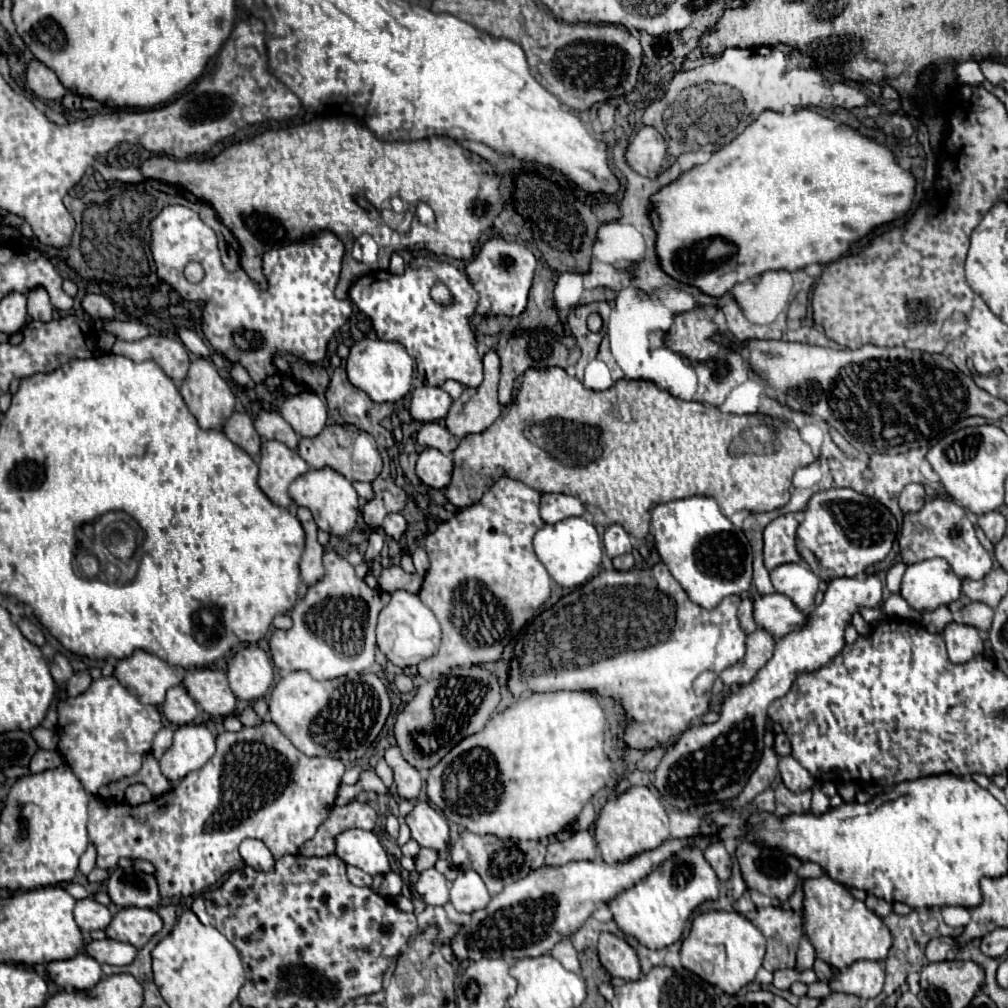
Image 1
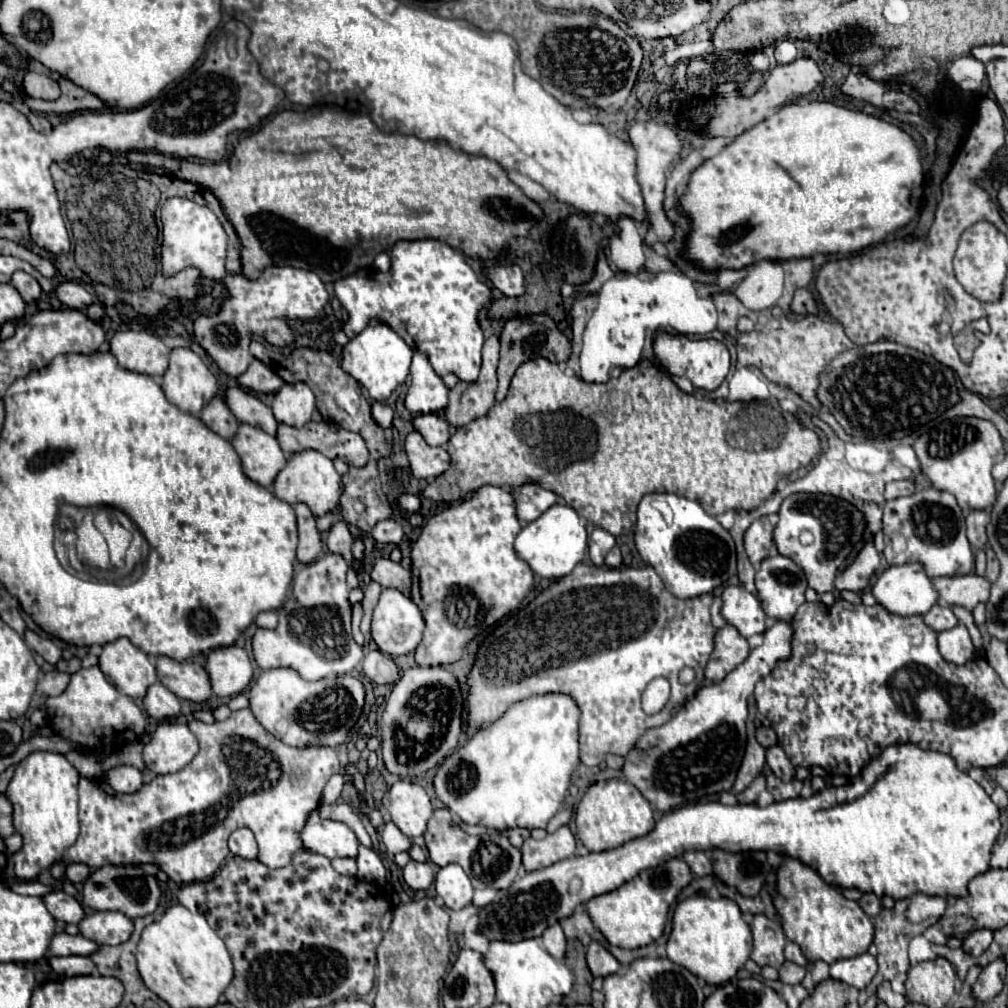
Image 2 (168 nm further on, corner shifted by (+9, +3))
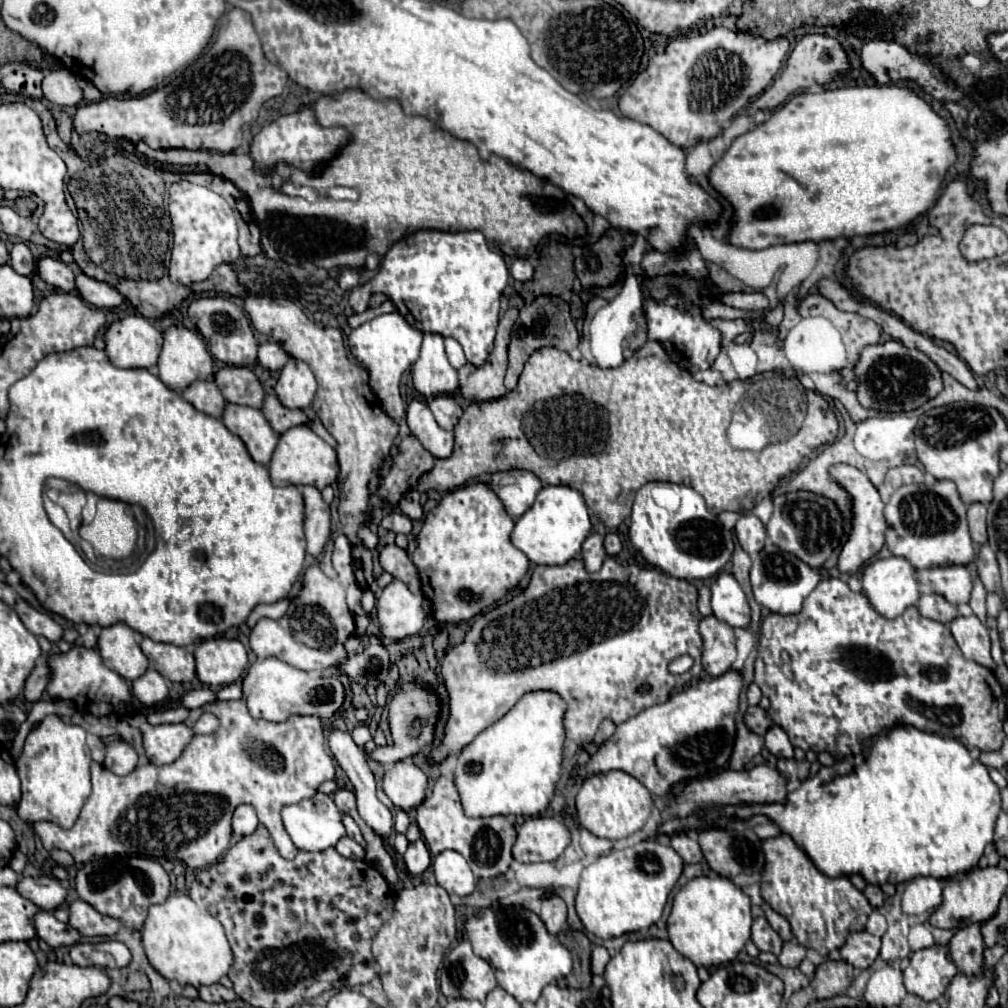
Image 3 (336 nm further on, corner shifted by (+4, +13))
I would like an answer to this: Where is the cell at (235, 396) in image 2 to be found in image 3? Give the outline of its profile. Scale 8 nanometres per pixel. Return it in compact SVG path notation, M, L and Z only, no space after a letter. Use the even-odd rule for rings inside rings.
M224 367L224 369L216 371L214 381L220 387L220 391L228 403L262 409L266 393L250 369L246 369L246 367Z

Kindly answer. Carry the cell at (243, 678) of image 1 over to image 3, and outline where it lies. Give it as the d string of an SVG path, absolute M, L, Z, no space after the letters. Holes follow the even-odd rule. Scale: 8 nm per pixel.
M206 639L196 645L196 675L210 687L224 687L240 681L248 651L238 639Z

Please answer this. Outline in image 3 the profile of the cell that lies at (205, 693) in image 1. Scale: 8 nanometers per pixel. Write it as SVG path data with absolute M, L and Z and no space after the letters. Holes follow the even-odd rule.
M148 637L142 639L140 647L148 657L150 667L162 673L162 677L168 677L174 683L190 683L196 679L194 655L188 649L170 643L156 643Z

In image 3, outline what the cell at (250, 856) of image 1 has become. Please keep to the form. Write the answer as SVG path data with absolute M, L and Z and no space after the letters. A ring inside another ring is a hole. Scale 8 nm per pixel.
M240 805L240 807L234 811L234 821L232 821L232 831L234 831L234 835L240 839L240 837L246 837L246 835L254 833L254 829L258 829L256 811L254 811L250 805Z

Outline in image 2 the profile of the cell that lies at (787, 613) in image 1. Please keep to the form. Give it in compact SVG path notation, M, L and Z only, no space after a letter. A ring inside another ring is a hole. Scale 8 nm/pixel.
M725 587L721 593L723 619L733 625L743 637L751 637L755 633L765 631L765 611L755 595L745 591L743 587Z

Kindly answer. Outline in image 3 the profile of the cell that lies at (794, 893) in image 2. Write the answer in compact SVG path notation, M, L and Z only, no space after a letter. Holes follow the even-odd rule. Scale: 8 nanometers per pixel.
M778 835L774 839L766 839L762 843L762 851L766 857L766 865L764 865L764 875L762 875L762 897L764 901L776 911L780 913L784 919L788 919L788 923L792 925L792 933L798 939L798 943L806 949L814 949L820 955L826 957L826 953L840 949L846 943L846 937L854 931L864 931L866 921L872 913L872 907L868 903L868 899L862 895L862 891L858 891L848 877L828 877L824 875L812 861L810 857L798 849L798 845L794 845L790 835Z

